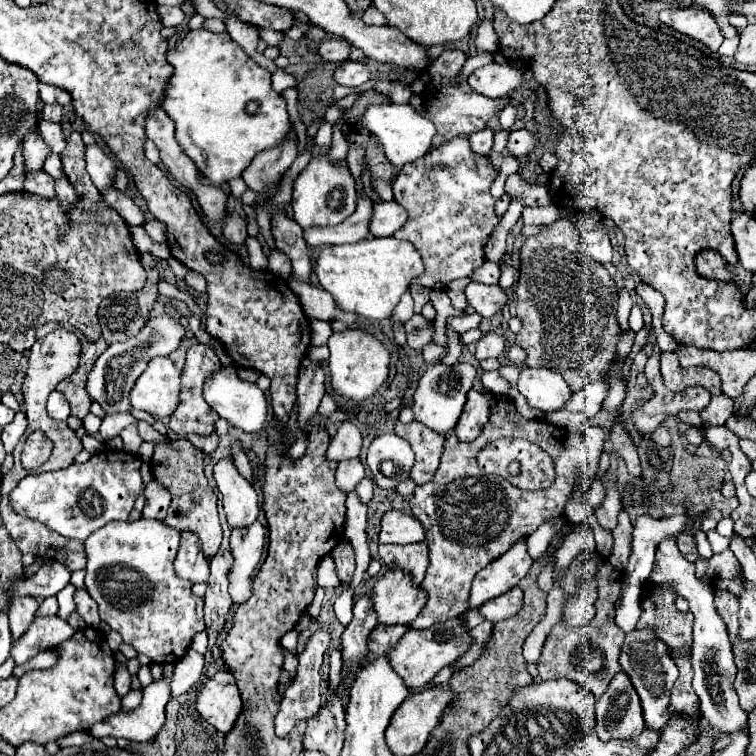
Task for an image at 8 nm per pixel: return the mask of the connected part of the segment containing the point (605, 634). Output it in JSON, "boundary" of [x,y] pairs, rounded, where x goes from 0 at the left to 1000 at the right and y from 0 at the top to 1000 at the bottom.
{"boundary":[[[803,738],[792,741],[790,770],[792,770],[792,791],[790,791],[790,815],[784,820],[784,828],[782,831],[776,828],[769,833],[766,831],[747,833],[742,831],[742,825],[734,825],[724,841],[710,884],[718,899],[731,899],[731,897],[761,899],[761,902],[769,902],[782,918],[792,923],[803,913],[811,892],[821,889],[819,865],[821,865],[821,854],[827,847],[827,836],[811,823],[813,796],[821,786],[821,757],[816,757],[816,751],[811,751],[803,743]]]}

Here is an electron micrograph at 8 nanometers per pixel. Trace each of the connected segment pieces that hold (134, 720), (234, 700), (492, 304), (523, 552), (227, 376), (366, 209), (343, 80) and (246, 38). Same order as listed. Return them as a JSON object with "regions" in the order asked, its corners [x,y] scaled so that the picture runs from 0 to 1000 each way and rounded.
{"regions":[[[[218,878],[218,897],[213,902],[200,902],[192,910],[189,918],[189,929],[184,937],[179,939],[157,939],[155,944],[147,944],[144,950],[128,955],[126,960],[120,960],[120,971],[126,976],[136,976],[136,974],[149,974],[149,976],[165,976],[173,981],[187,981],[187,984],[197,984],[205,981],[208,971],[213,968],[213,960],[218,958],[218,931],[224,929],[224,902],[226,902],[226,892],[229,892],[229,878]]],[[[303,886],[287,889],[261,921],[263,944],[290,968],[303,968],[319,947],[321,929]]],[[[623,373],[615,381],[615,392],[620,405],[628,407],[628,413],[634,413],[639,421],[649,421],[657,413],[665,410],[665,405],[671,402],[671,386],[660,378],[660,376],[636,376],[636,373]]],[[[687,712],[665,735],[660,735],[657,741],[644,746],[636,757],[631,757],[623,775],[618,807],[631,807],[644,794],[657,791],[671,780],[681,778],[684,770],[700,757],[702,746],[705,741],[697,733],[694,712]]],[[[298,484],[292,489],[287,489],[276,505],[271,508],[271,519],[269,519],[274,534],[292,550],[298,553],[308,566],[319,566],[321,571],[337,574],[348,569],[351,553],[353,553],[353,529],[348,516],[340,513],[340,508],[329,508],[319,500],[313,500],[313,489],[311,484]]],[[[472,257],[472,278],[467,286],[462,286],[448,299],[433,299],[433,302],[411,302],[403,304],[403,320],[409,325],[422,323],[472,323],[488,315],[488,288],[493,283],[493,267]]],[[[456,79],[446,87],[443,98],[440,98],[443,108],[451,114],[462,114],[462,116],[475,116],[478,111],[483,111],[491,103],[488,87],[483,82],[467,82],[467,79]]],[[[303,20],[298,33],[306,50],[345,89],[361,98],[365,91],[362,81],[352,77],[348,71],[341,71],[339,67],[343,53],[341,38],[335,33],[321,30],[310,20]]]]}

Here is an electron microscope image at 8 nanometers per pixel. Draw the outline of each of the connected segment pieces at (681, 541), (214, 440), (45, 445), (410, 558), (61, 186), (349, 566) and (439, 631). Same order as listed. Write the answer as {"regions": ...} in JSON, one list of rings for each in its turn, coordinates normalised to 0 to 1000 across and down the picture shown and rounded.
{"regions":[[[[896,709],[896,722],[898,722],[901,733],[911,743],[919,743],[919,738],[922,738],[922,722],[919,722],[919,717],[917,717],[914,709]]],[[[282,571],[279,577],[261,577],[261,574],[253,574],[253,577],[247,577],[266,598],[271,598],[271,601],[279,601],[279,598],[284,598],[287,595],[287,590],[290,590],[290,574],[287,571]]],[[[52,569],[38,574],[28,603],[30,618],[36,622],[48,622],[54,614],[60,614],[65,608],[67,590],[70,590],[70,585],[65,585],[60,579],[60,574],[54,574]]],[[[562,717],[549,720],[507,720],[501,722],[501,735],[515,754],[536,754],[546,767],[546,775],[554,775],[567,751],[567,733]]],[[[81,235],[81,238],[73,238],[73,254],[75,254],[75,265],[78,265],[78,272],[91,278],[99,272],[102,267],[102,254],[97,251],[97,246],[91,243],[89,235]]],[[[451,717],[440,730],[438,730],[440,741],[443,741],[443,751],[446,751],[446,762],[451,765],[454,775],[464,772],[467,757],[470,757],[470,733],[462,717]]],[[[602,817],[591,825],[578,825],[567,833],[541,831],[538,839],[528,847],[528,852],[512,865],[512,873],[520,881],[520,886],[533,897],[541,913],[552,913],[552,910],[560,913],[586,881],[599,878],[604,870],[610,870],[618,862],[620,852],[623,852],[623,844],[615,823],[610,817]]]]}

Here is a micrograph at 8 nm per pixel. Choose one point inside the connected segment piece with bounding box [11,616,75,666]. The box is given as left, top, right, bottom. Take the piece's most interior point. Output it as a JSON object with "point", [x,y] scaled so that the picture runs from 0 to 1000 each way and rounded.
{"point":[60,837]}

